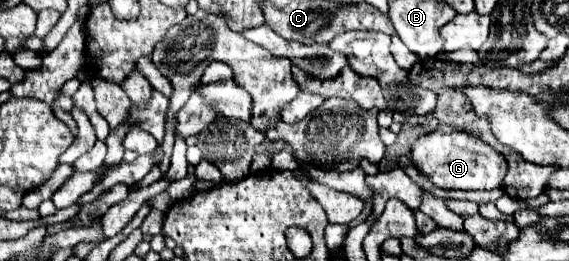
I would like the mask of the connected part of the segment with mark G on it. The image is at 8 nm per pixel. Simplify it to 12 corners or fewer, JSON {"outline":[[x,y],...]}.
{"outline":[[461,131],[419,137],[411,163],[441,189],[497,189],[507,171]]}

